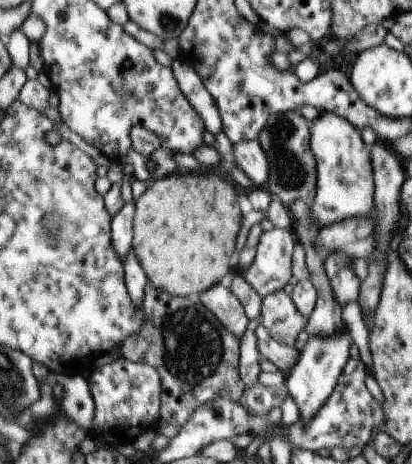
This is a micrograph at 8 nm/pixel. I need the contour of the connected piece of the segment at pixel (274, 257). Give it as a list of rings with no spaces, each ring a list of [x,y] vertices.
[[[279,226],[265,227],[257,247],[256,260],[251,268],[244,272],[246,281],[257,291],[257,294],[265,300],[269,295],[277,294],[293,279],[291,271],[291,259],[297,257],[297,233]]]

